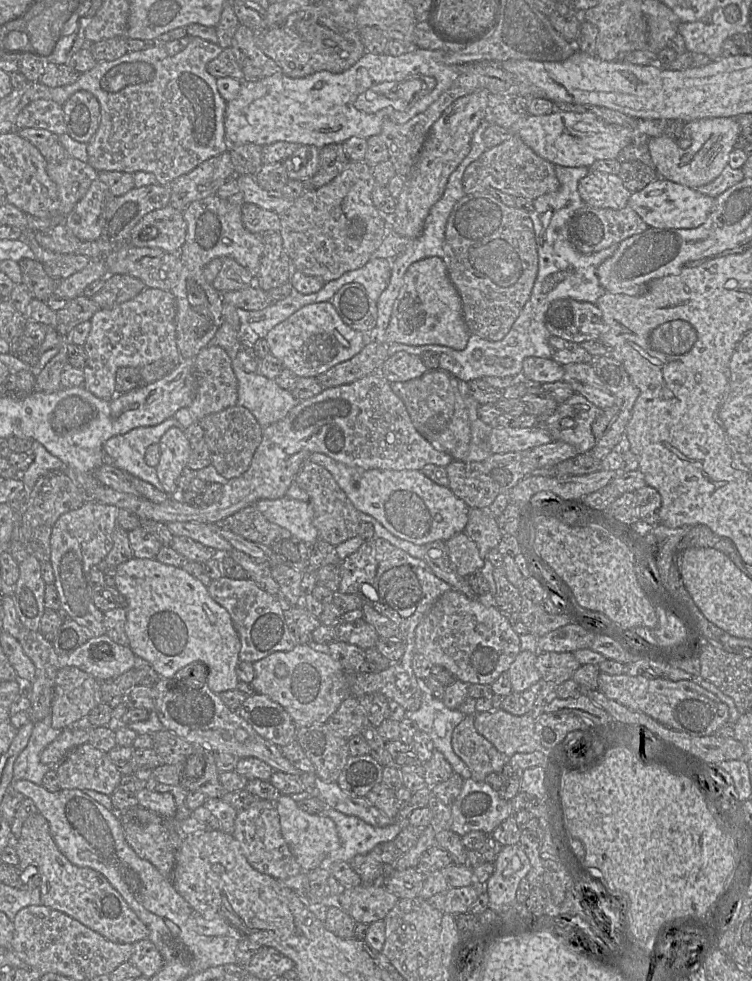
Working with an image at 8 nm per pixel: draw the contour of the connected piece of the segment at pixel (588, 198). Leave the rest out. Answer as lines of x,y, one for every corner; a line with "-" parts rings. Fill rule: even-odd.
590,171
578,183
578,192
585,205
599,209
621,210
628,206
630,192
616,174

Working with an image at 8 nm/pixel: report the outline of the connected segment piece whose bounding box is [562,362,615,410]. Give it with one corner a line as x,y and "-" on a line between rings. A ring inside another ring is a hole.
592,363
564,365
563,381
569,383
575,393
581,394
600,410
614,405
615,398
600,380

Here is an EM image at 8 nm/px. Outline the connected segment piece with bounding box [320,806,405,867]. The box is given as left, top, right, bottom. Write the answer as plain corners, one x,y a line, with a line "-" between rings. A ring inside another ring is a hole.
328,806
320,815
334,821
340,839
339,849
331,852
326,858
328,867
334,862
349,862
357,855
367,854
382,842
393,841
405,824
405,821
394,821
385,827
376,827

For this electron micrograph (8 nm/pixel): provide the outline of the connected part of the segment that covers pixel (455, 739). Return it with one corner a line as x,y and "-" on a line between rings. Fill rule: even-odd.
475,715
466,717
454,728
451,744
454,753
466,764
471,778
485,782
492,772
501,772
509,758
500,753
475,728

